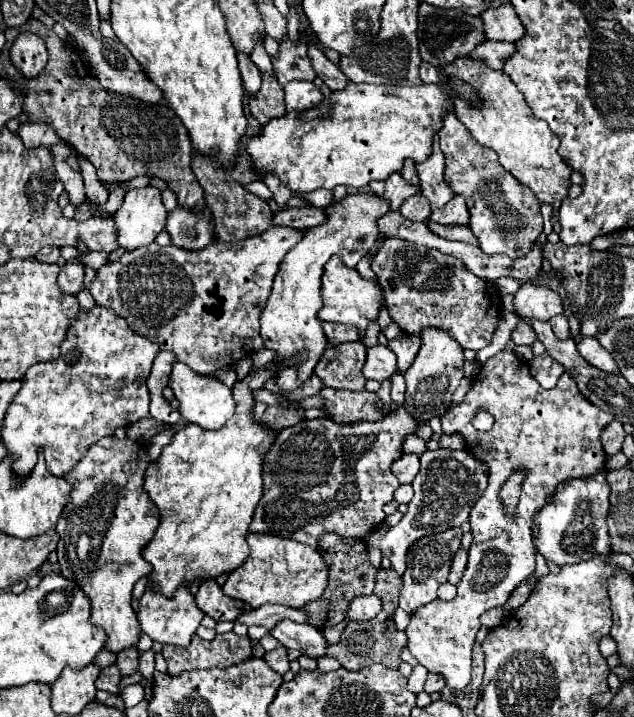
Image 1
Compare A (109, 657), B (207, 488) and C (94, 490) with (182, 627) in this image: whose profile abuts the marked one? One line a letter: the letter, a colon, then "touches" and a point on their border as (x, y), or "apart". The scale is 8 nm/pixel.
A: apart
B: touches (174, 592)
C: touches (138, 622)

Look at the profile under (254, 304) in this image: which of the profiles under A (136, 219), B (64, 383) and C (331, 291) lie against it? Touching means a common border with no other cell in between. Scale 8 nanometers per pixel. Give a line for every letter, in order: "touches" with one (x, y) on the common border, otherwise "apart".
A: touches (140, 246)
B: touches (128, 325)
C: apart

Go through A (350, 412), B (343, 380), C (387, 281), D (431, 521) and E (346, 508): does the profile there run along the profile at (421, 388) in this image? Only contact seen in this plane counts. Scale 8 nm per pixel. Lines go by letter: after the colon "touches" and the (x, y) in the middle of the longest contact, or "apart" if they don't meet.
A: apart
B: apart
C: touches (446, 331)
D: apart
E: touches (405, 399)

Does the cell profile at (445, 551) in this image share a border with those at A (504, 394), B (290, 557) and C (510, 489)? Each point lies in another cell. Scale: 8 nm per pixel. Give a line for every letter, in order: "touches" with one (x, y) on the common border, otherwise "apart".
A: touches (424, 606)
B: apart
C: apart

